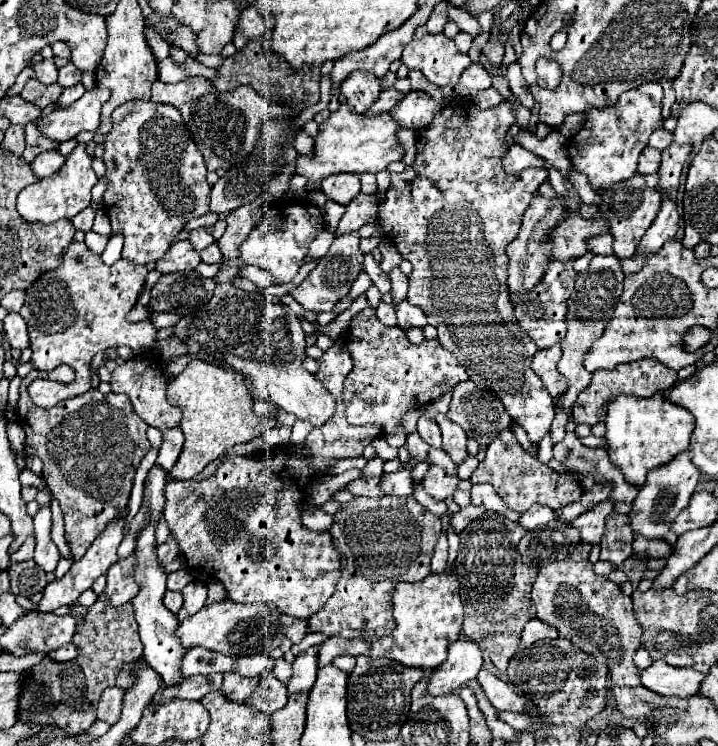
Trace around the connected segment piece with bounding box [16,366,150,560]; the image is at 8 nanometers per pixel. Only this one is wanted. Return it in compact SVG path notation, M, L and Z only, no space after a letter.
M60 366L52 372L32 370L20 386L18 422L26 432L26 454L36 454L44 462L42 476L60 502L64 514L64 534L74 560L80 560L106 524L124 514L140 460L150 450L146 438L148 424L136 416L132 402L124 394L100 394L96 388L62 400L52 408L36 408L30 400L28 386L36 380L74 382L74 370Z

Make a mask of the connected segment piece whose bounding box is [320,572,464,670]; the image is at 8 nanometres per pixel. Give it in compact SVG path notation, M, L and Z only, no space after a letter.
M428 574L422 582L400 582L392 592L396 630L388 636L369 636L354 639L331 637L320 644L320 666L330 664L336 656L370 656L370 658L390 658L404 666L432 670L446 660L448 644L456 642L462 632L462 602L458 594L456 574Z

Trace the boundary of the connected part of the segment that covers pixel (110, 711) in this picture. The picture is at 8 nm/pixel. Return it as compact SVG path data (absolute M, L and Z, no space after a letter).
M116 686L106 688L98 702L98 710L96 710L98 720L108 722L110 726L116 724L120 720L120 712L122 712L122 700L124 700L122 688L116 688Z

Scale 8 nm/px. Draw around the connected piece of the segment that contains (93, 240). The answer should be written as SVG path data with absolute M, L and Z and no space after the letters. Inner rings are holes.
M88 232L84 242L86 242L86 246L88 246L94 254L102 254L104 248L106 248L106 244L108 244L108 236L100 236L100 234L96 234L96 232Z

